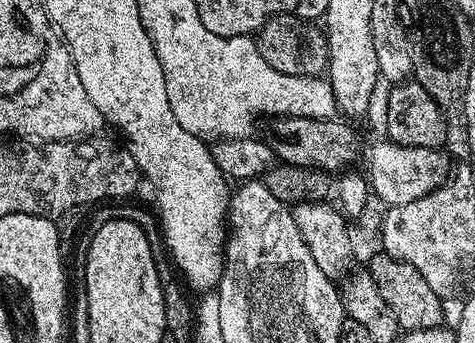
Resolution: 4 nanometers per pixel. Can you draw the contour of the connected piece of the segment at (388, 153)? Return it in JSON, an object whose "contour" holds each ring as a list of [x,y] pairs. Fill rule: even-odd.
{"contour":[[[380,138],[380,143],[371,147],[371,156],[367,159],[369,187],[381,202],[388,208],[409,205],[409,201],[417,201],[417,197],[425,197],[447,182],[453,171],[453,162],[446,155],[446,150],[434,147],[403,147],[390,139]]]}

